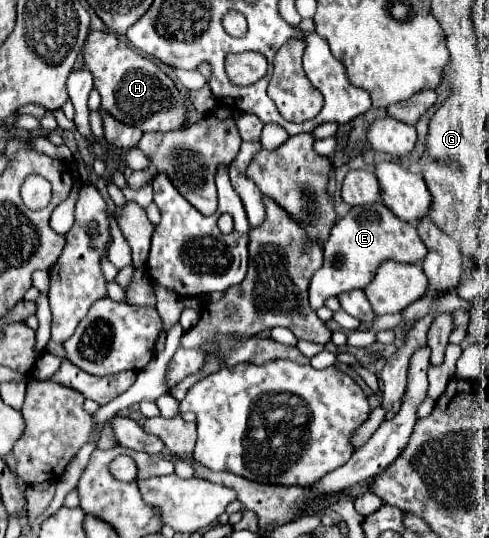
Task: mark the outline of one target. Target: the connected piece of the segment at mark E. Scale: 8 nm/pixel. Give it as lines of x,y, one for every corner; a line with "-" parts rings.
384,203
352,207
346,217
338,219
332,227
332,235
324,245
324,265
314,273
310,283
310,305
318,309
324,305
328,297
364,289
376,275
376,269
382,261
398,261
398,263
422,263
426,255
426,247
418,237
418,231
388,211

